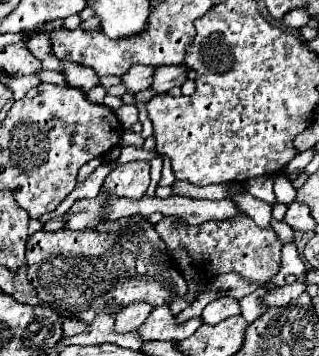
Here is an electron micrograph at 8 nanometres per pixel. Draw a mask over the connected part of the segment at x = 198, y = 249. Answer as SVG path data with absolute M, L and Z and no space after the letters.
M164 216L158 224L154 224L154 230L162 236L162 240L164 240L164 244L166 244L166 248L168 248L168 256L172 258L172 262L174 262L174 266L178 268L178 272L188 280L188 282L192 282L194 286L198 286L198 294L196 294L196 298L200 296L200 294L204 294L206 292L206 288L208 288L208 284L218 276L218 274L224 274L224 272L236 272L238 276L242 276L246 282L250 282L250 284L258 284L258 286L264 286L264 288L272 288L270 286L270 280L278 274L278 270L280 270L280 250L282 250L282 244L280 244L280 240L278 240L278 236L276 236L276 232L272 230L272 228L258 228L256 224L254 224L254 220L252 218L248 218L248 216L238 216L238 220L226 220L226 222L206 222L206 224L200 224L200 226L190 226L190 224L184 224L180 218L176 218L176 216Z

